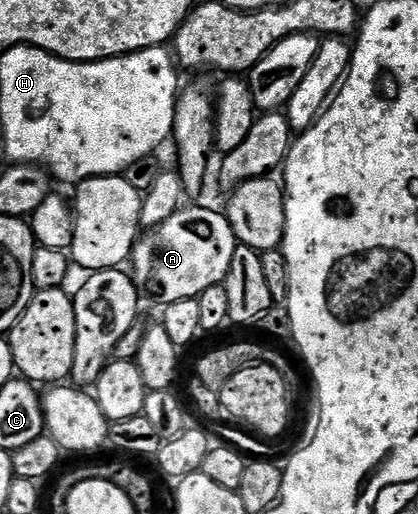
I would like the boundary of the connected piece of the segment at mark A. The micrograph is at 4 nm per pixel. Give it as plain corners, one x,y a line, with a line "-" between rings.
193,205
178,209
171,219
163,219
153,229
145,229
138,236
131,258
131,276
138,290
150,293
162,306
179,299
200,298
201,293
222,284
231,271
231,259
239,244
228,216
216,213
216,208
200,209

